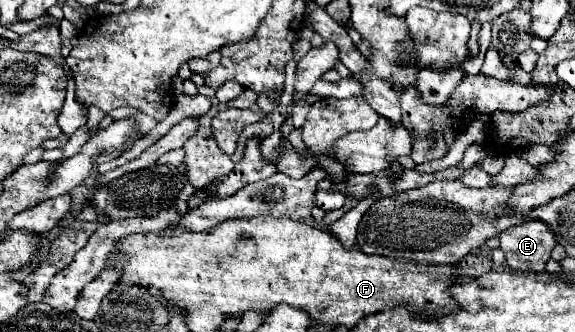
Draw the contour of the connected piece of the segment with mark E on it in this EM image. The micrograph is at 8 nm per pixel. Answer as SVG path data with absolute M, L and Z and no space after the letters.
M539 220L507 228L499 238L507 264L515 270L543 272L555 246L555 236L549 232L547 224Z

